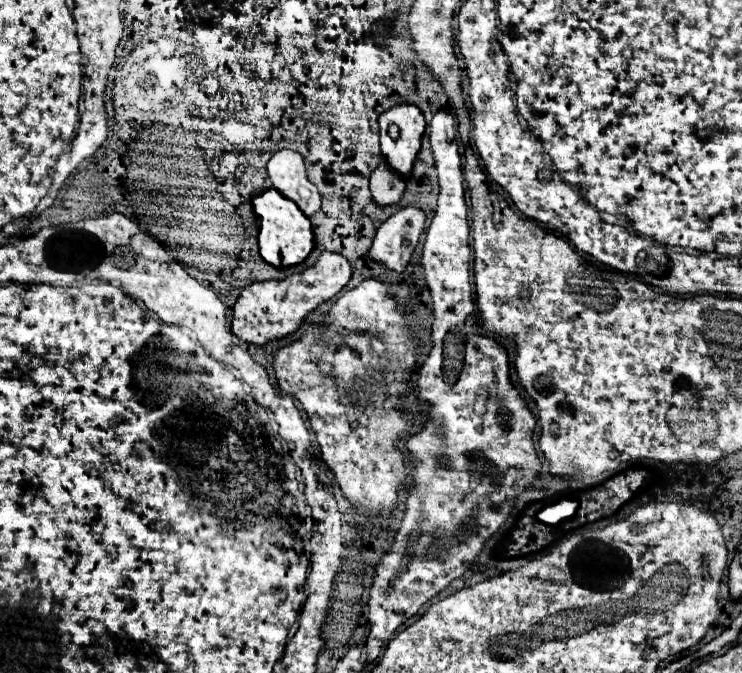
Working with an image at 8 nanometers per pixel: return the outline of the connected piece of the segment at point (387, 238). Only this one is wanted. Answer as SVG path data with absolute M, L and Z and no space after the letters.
M409 206L401 208L381 224L369 248L369 258L383 264L387 270L403 272L411 262L411 254L425 228L425 212Z

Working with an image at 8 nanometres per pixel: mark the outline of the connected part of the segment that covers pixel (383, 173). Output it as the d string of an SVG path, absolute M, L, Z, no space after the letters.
M381 164L371 174L371 196L377 206L391 206L401 200L405 192L405 180L387 168L387 164Z

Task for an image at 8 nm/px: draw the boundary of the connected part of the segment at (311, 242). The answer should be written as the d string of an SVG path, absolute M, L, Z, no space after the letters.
M265 190L259 196L253 198L253 210L255 216L259 218L259 248L261 248L261 256L267 264L275 266L275 268L287 268L287 266L295 266L307 260L307 256L311 254L311 250L315 248L315 236L313 236L313 228L307 216L303 216L303 212L285 196L281 196L279 192Z

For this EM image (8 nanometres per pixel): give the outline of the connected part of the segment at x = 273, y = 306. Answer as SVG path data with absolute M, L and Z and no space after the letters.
M323 252L317 264L301 274L291 274L285 280L253 282L251 286L243 288L233 308L233 334L253 346L265 346L267 342L287 338L301 326L301 322L307 318L311 310L315 310L319 304L327 302L337 292L341 292L349 278L351 266L347 258L335 252Z

